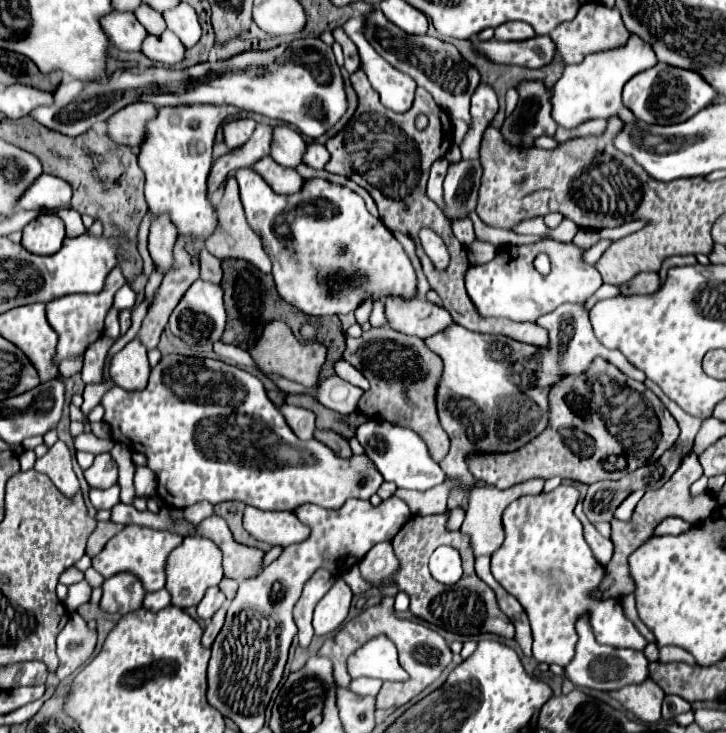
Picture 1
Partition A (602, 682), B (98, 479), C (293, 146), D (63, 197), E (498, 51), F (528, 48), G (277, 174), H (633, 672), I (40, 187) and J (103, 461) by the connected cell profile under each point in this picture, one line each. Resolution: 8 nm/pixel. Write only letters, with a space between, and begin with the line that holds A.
A H
B J
C
D I
E F
G

